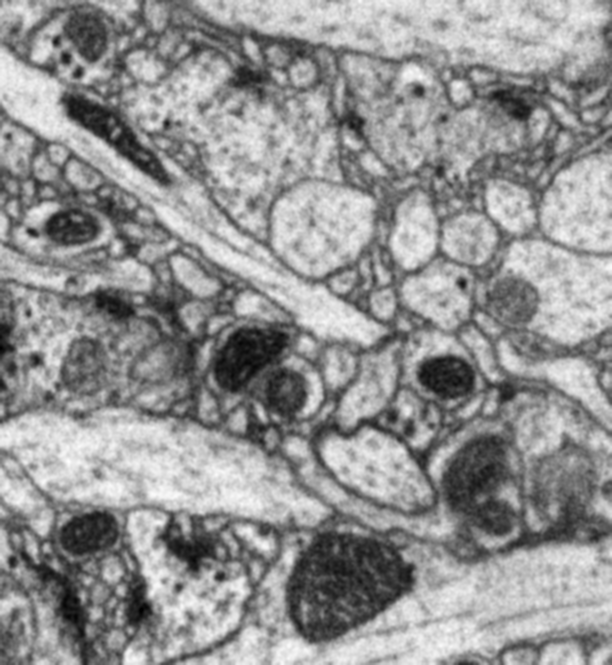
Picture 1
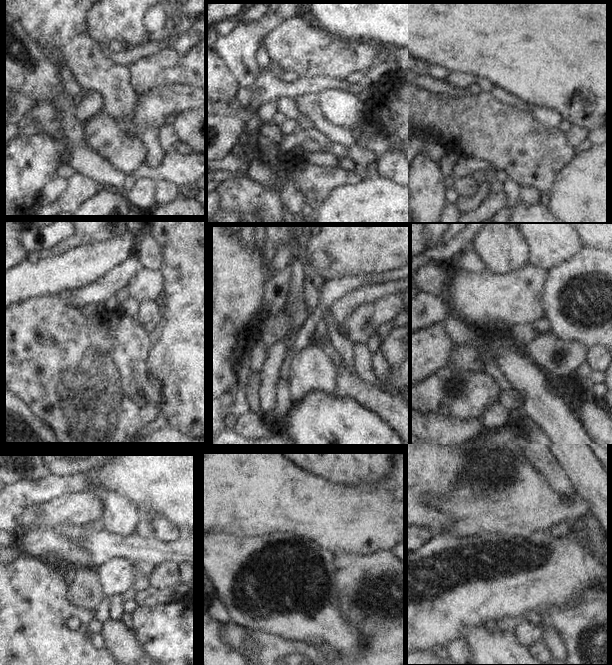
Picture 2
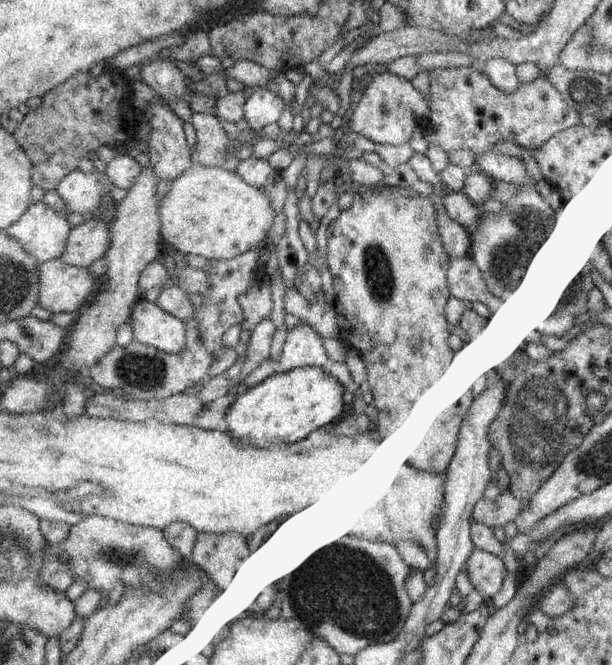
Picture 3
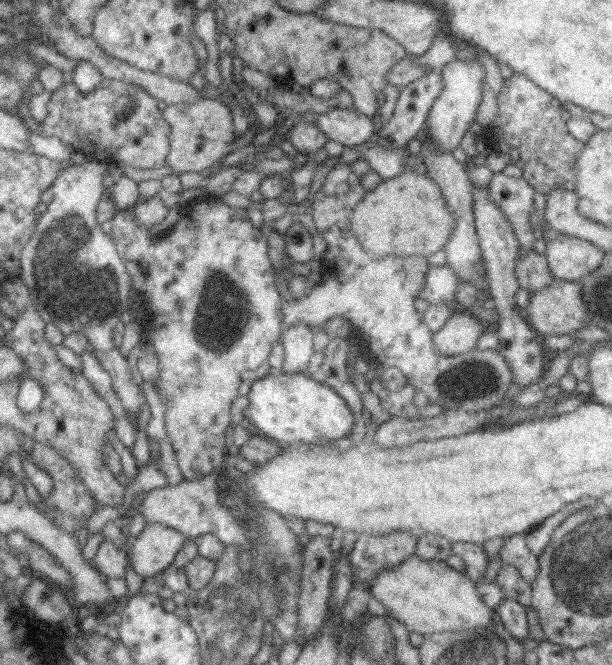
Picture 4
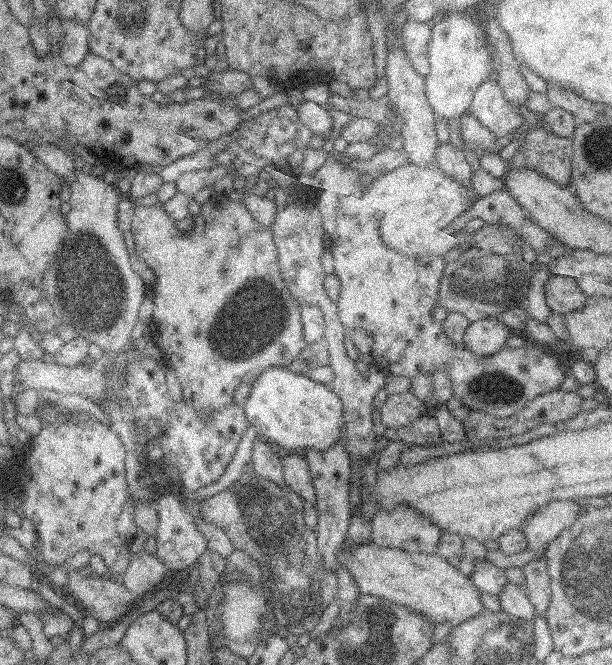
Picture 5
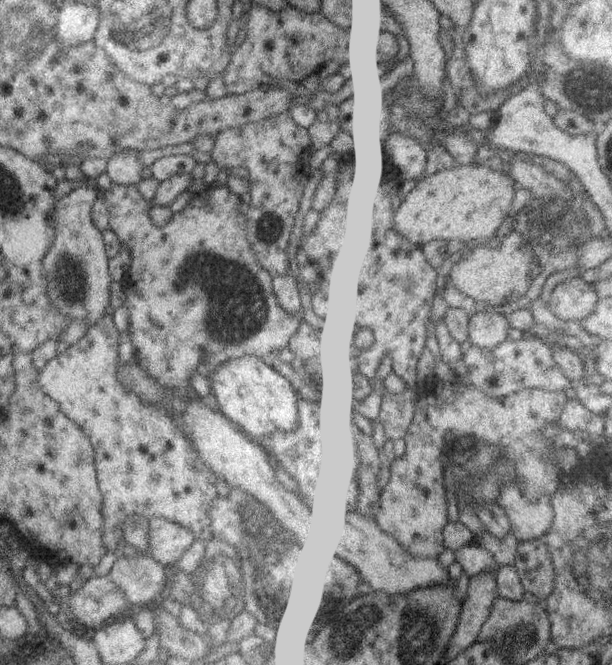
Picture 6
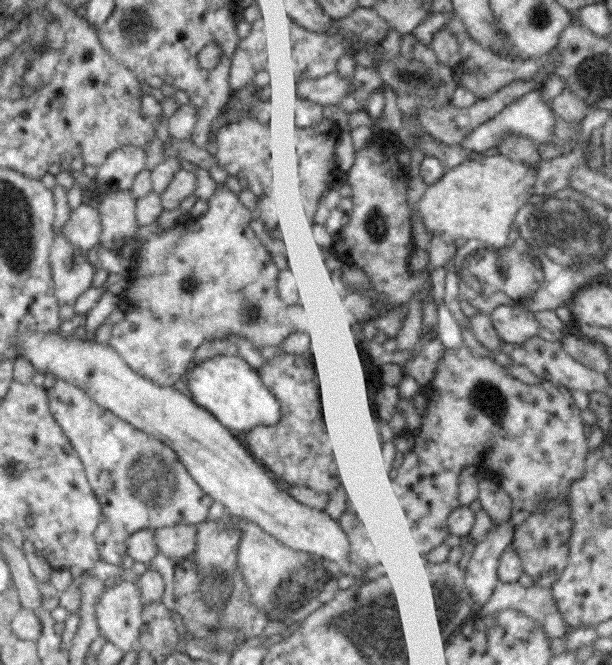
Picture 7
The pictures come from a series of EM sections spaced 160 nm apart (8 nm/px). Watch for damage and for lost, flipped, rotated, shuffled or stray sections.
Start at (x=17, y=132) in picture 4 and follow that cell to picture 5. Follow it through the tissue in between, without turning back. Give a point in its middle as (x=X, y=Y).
(x=91, y=287)

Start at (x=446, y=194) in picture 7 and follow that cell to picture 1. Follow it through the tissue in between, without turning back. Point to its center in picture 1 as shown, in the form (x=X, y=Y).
(x=317, y=229)

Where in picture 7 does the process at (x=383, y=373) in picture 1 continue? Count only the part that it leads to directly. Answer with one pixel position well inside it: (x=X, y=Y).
(x=513, y=325)

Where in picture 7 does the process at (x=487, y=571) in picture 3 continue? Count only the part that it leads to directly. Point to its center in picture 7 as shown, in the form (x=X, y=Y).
(x=180, y=542)

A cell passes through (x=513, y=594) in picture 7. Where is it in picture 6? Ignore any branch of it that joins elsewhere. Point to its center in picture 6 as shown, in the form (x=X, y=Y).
(x=521, y=630)

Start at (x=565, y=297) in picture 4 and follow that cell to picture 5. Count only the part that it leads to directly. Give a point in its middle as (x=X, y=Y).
(x=604, y=323)

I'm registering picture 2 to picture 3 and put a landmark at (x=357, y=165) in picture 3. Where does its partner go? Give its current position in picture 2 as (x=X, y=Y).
(x=239, y=185)

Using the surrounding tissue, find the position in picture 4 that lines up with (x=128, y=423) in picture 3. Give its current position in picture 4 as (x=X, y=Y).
(x=470, y=435)

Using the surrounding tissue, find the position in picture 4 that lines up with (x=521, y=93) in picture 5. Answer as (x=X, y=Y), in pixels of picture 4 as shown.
(x=534, y=98)

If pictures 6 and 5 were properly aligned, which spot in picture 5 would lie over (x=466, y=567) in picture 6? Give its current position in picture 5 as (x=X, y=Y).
(x=462, y=570)

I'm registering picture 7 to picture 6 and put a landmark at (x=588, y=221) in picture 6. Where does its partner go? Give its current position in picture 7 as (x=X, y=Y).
(x=587, y=217)

